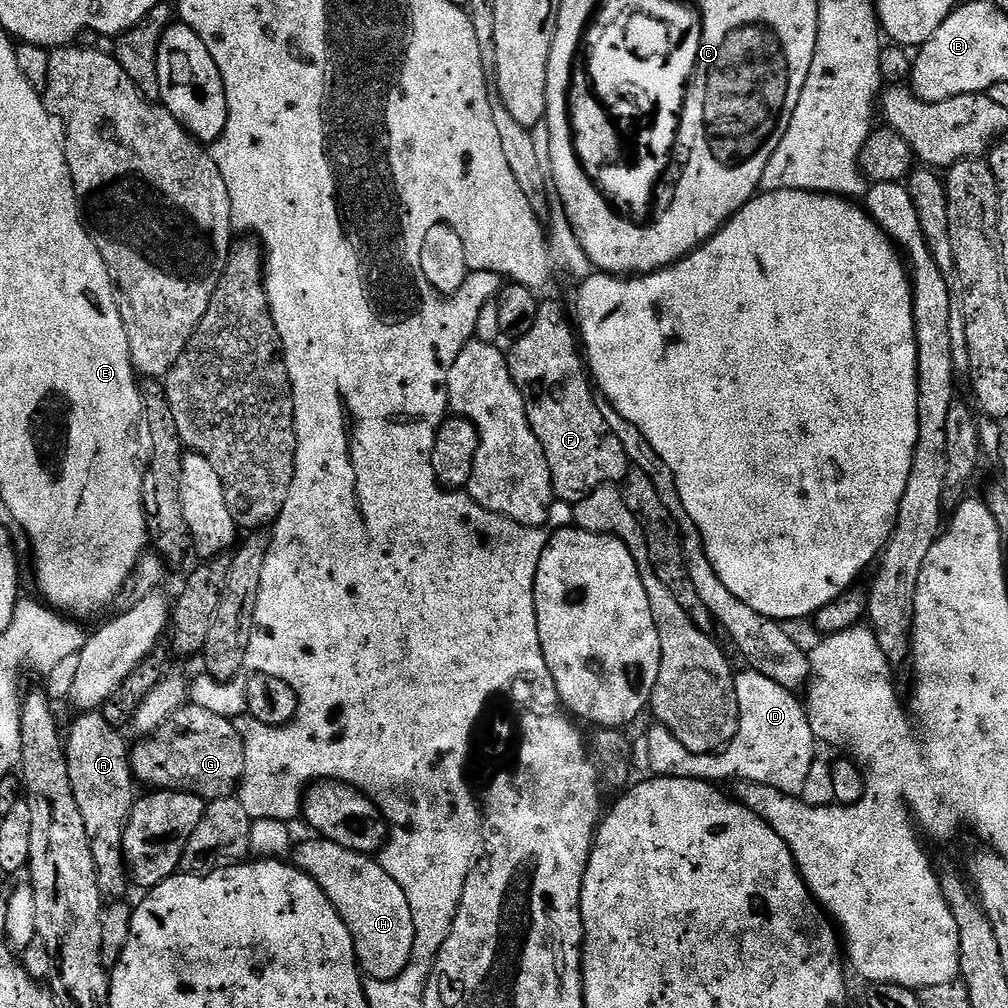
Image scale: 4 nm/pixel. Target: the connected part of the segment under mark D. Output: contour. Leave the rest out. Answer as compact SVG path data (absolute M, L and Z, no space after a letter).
M744 670L736 676L736 693L740 707L738 734L728 747L715 754L694 754L678 742L663 726L655 726L648 732L648 764L656 776L673 776L721 782L744 781L772 786L775 790L799 797L806 774L818 758L818 741L808 721L808 713L795 691L778 686L761 672Z

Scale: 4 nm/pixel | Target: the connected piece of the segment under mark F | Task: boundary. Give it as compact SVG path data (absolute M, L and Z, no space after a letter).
M544 300L538 310L538 318L534 322L534 330L530 330L530 334L525 336L515 337L512 349L507 349L506 355L508 358L508 369L510 374L514 378L514 382L518 386L518 390L524 395L524 405L526 406L526 414L528 415L528 421L530 426L534 430L534 434L538 438L538 442L542 446L542 450L546 454L546 462L548 463L548 469L550 470L550 478L552 479L552 491L557 501L565 500L568 506L575 506L578 502L582 502L591 494L594 490L603 488L605 486L616 486L623 481L624 477L628 475L630 471L630 461L626 450L622 446L622 442L618 442L618 438L610 430L610 426L606 422L604 417L604 408L601 405L596 405L597 393L594 391L593 381L590 379L590 372L586 367L585 357L582 355L581 345L578 343L578 332L574 327L573 317L559 304L556 300Z

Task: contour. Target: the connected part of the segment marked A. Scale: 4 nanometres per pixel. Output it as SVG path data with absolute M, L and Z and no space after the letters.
M88 710L72 724L72 729L67 729L66 732L66 751L68 753L68 773L70 774L70 786L74 790L74 798L78 802L78 810L82 810L82 820L86 822L86 834L88 835L88 841L92 847L92 853L94 854L94 862L96 863L96 873L98 874L98 886L101 893L108 898L124 898L130 889L130 873L128 871L128 865L124 863L124 831L128 825L128 819L132 813L132 806L138 799L138 791L136 792L137 785L134 783L134 777L132 774L132 762L130 759L130 744L129 741L124 741L122 737L121 729L110 726L110 722L106 722L106 718L103 714L96 710Z

